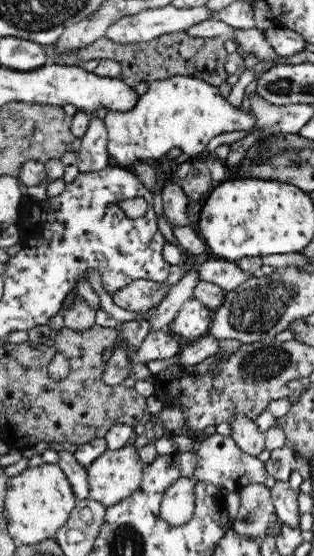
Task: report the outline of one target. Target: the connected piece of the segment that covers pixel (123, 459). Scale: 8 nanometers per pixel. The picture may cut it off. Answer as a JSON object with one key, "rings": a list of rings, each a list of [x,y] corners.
{"rings":[[[139,426],[135,427],[131,437],[127,441],[127,446],[121,447],[116,451],[106,450],[95,462],[86,467],[88,479],[89,498],[109,507],[119,503],[121,499],[129,497],[142,481],[145,464],[141,460],[139,449],[135,447],[135,441],[138,437]]]}

